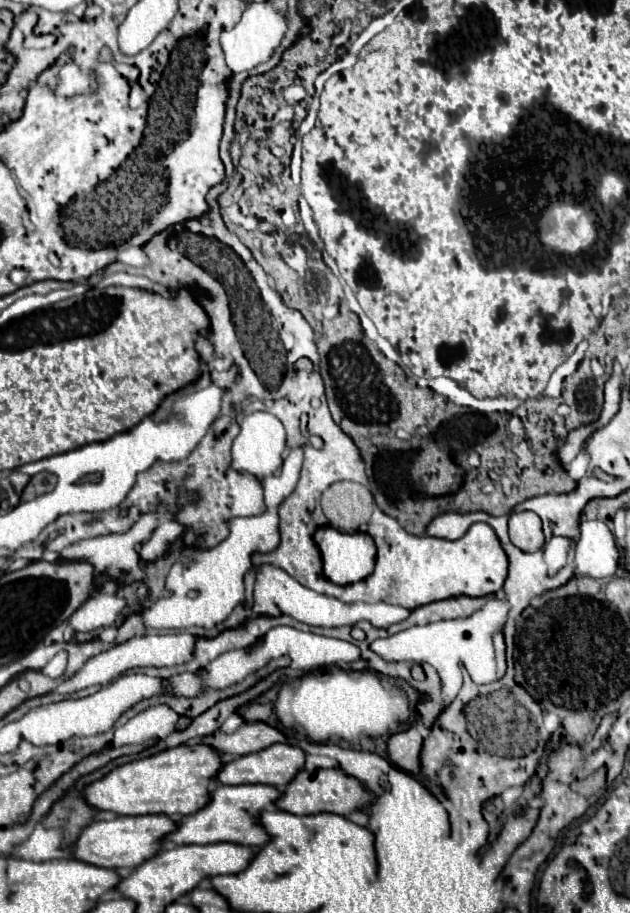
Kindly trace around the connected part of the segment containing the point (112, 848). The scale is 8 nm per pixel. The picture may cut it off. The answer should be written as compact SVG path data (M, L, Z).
M118 816L114 820L94 820L82 828L78 840L72 846L72 858L100 868L134 868L142 858L150 858L158 850L158 838L170 830L174 822L168 816Z

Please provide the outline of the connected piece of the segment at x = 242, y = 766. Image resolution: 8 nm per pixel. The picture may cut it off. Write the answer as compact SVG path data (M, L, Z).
M274 744L260 752L252 752L222 764L216 780L220 784L270 784L284 788L302 768L304 752L298 746Z

